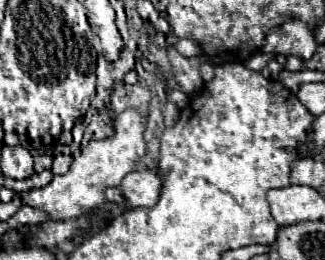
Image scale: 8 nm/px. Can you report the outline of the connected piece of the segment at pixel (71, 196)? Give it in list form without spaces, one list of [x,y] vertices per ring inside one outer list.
[[[127,109],[115,119],[115,135],[107,137],[103,141],[91,141],[71,163],[71,169],[65,175],[55,175],[53,181],[43,189],[33,189],[27,193],[21,193],[21,203],[41,209],[47,213],[53,221],[65,221],[71,217],[79,217],[85,209],[99,207],[105,203],[103,191],[107,187],[117,187],[121,179],[131,173],[137,167],[137,161],[145,153],[145,121],[135,109]]]

